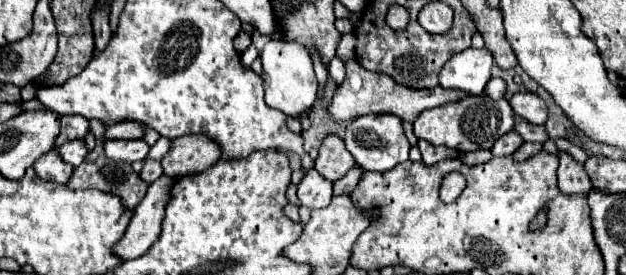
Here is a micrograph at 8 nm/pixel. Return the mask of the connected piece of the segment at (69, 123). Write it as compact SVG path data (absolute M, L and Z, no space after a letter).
M60 116L60 134L56 138L56 146L62 146L64 142L70 142L70 140L76 140L76 138L84 138L86 132L88 132L88 120L82 118L82 116Z

